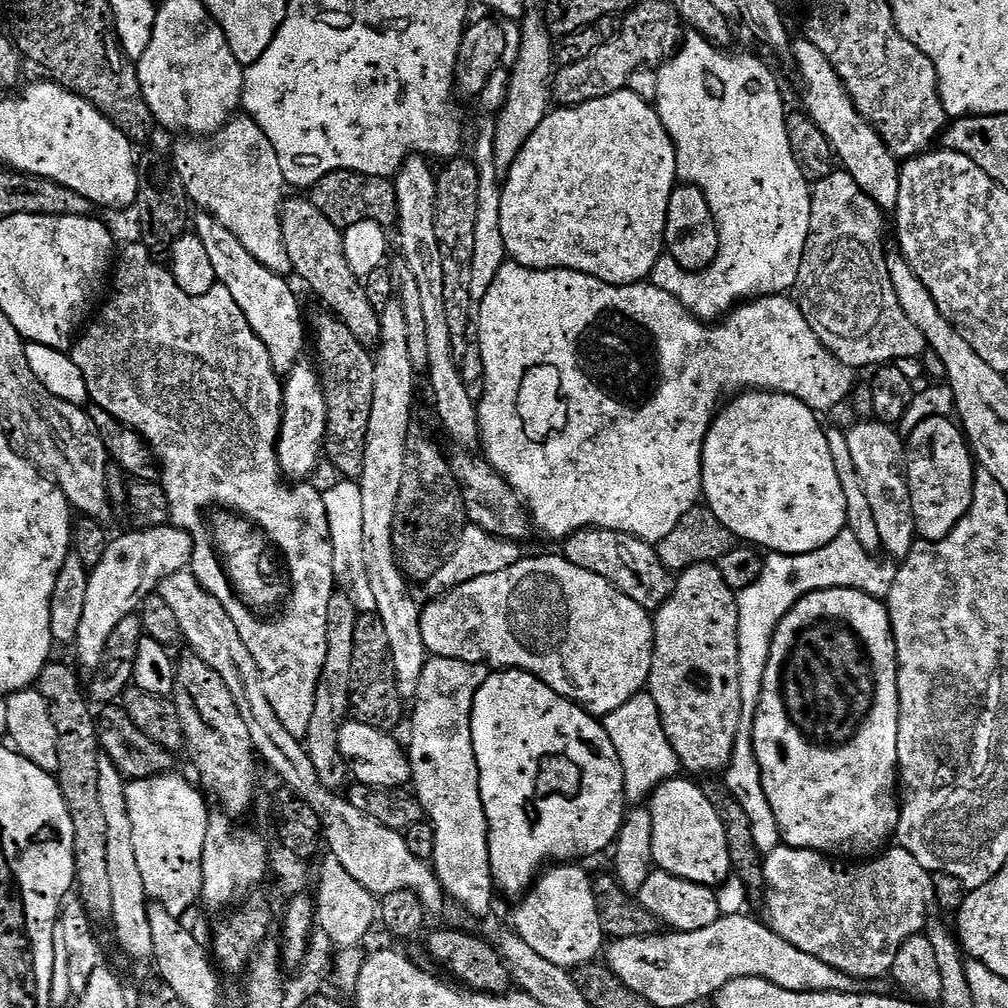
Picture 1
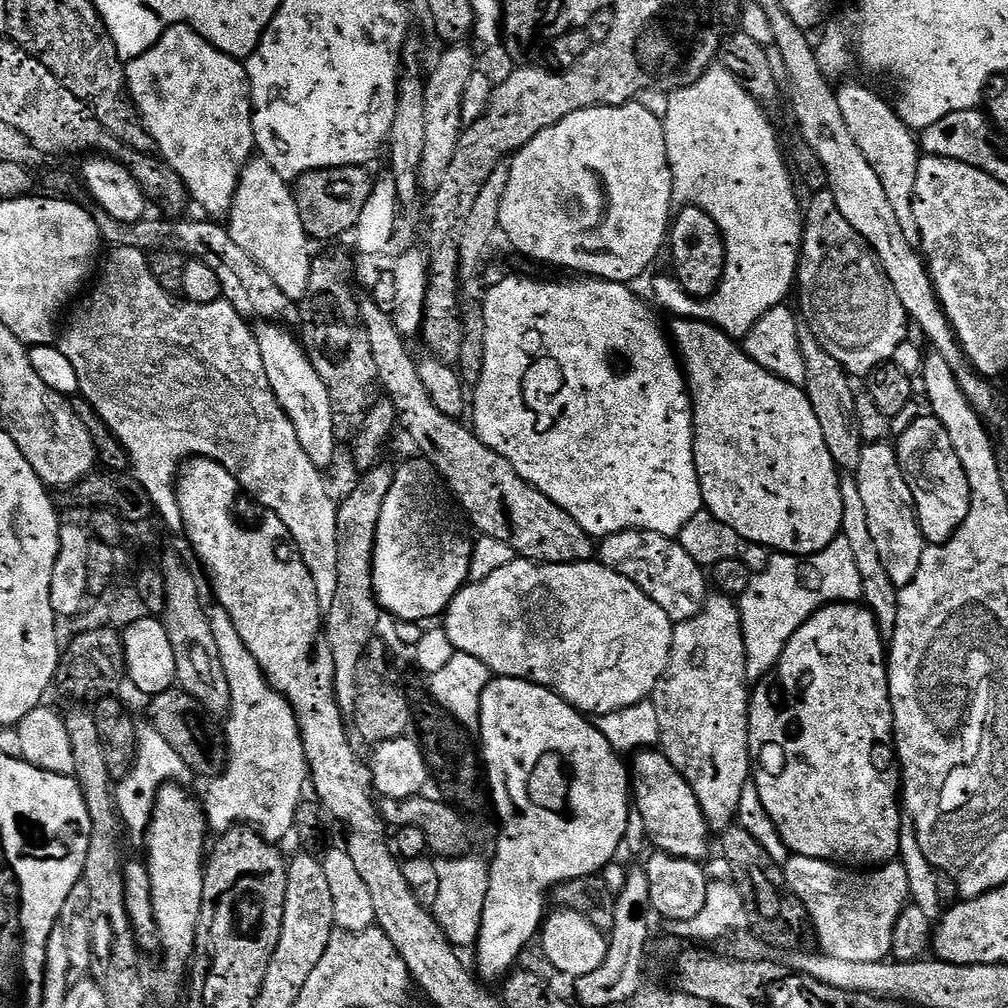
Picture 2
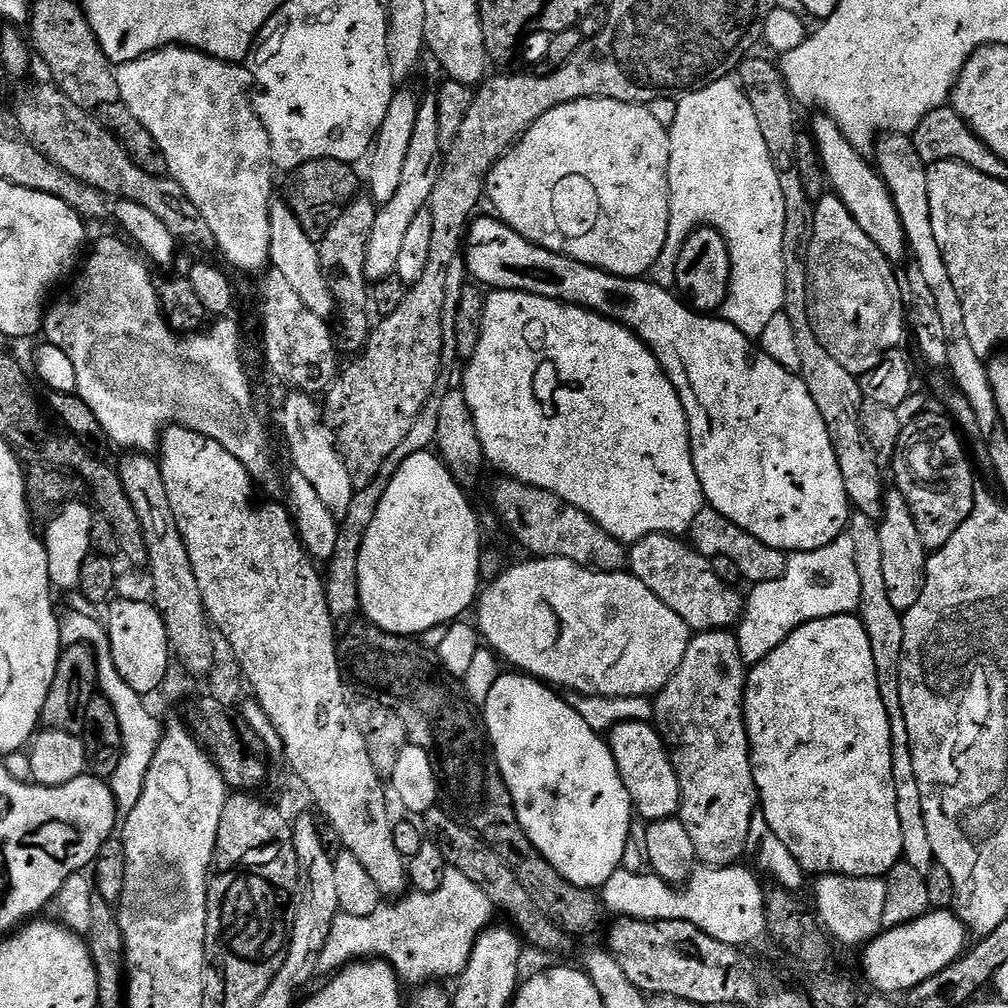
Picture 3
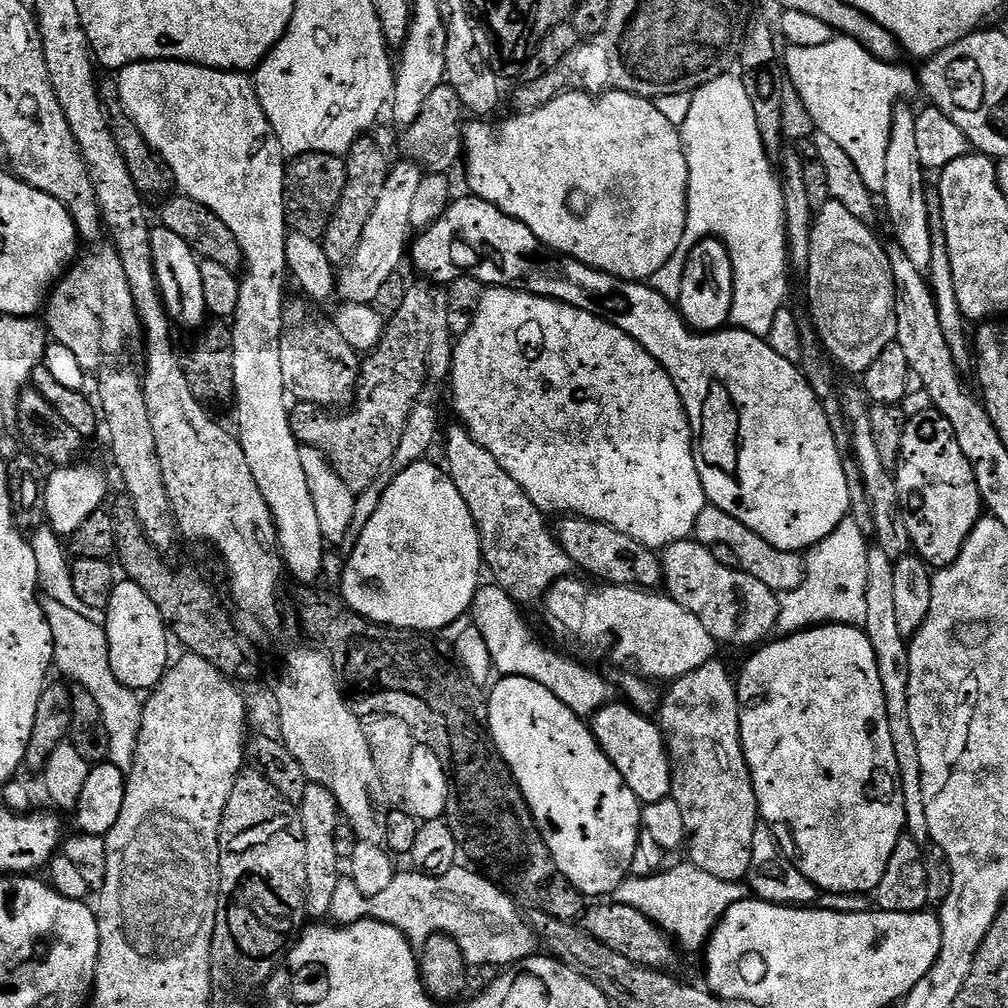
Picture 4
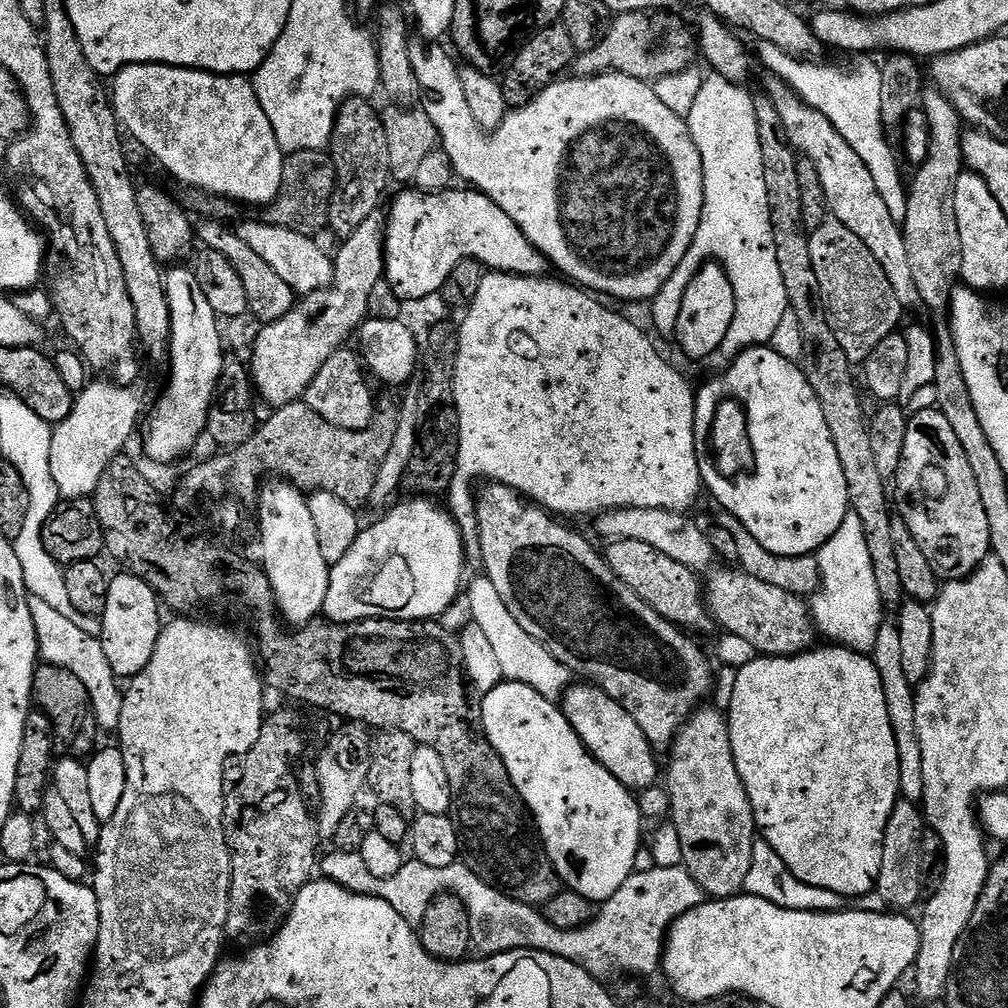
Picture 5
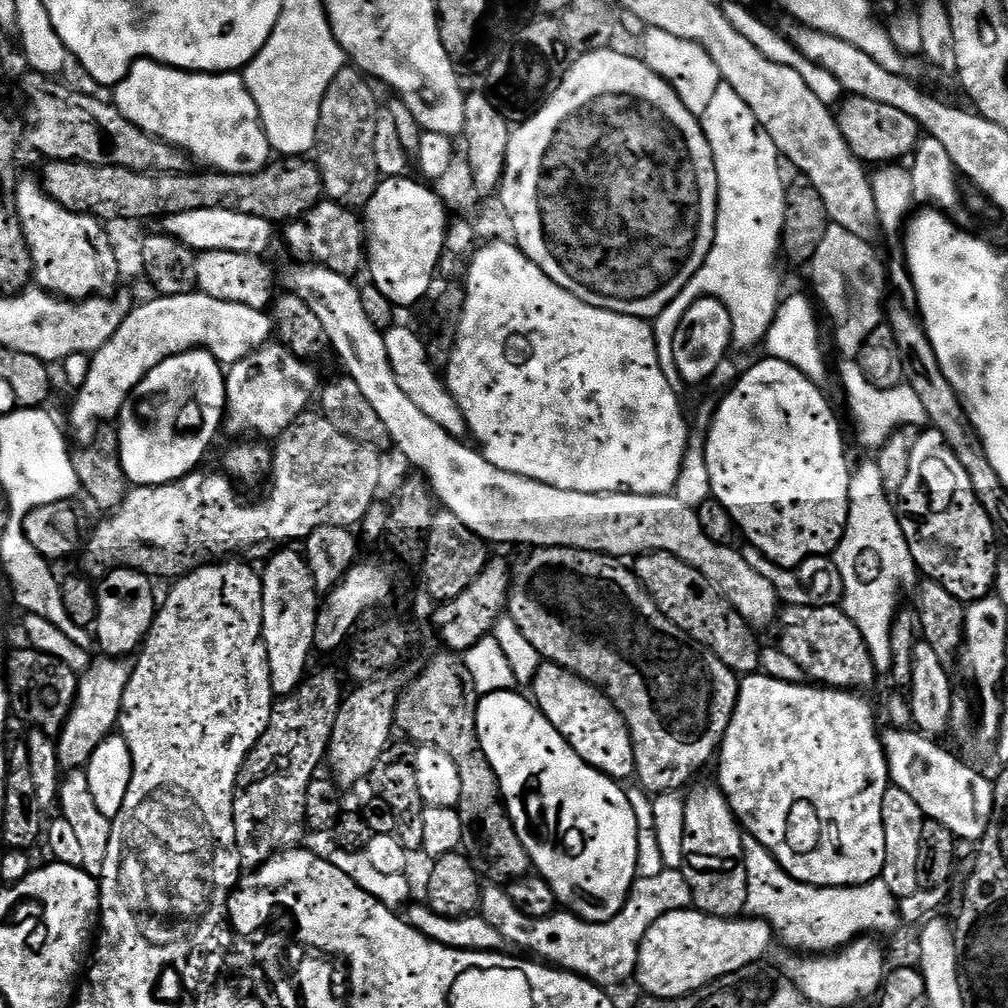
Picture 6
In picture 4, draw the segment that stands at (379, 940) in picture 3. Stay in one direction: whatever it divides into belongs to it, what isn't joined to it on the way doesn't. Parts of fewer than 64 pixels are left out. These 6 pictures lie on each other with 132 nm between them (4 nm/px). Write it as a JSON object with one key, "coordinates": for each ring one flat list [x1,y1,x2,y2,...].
{"coordinates":[[457,866,441,876,400,870,382,894,373,896,364,896,351,878,341,878,334,889,334,899,330,901,331,919,336,919,333,921,340,926,359,920,381,920,397,928,413,946,422,946,437,934,450,936,460,944,464,963,468,966,511,966,527,956,537,955,538,937,531,923,520,917,517,901,487,875,468,868]]}

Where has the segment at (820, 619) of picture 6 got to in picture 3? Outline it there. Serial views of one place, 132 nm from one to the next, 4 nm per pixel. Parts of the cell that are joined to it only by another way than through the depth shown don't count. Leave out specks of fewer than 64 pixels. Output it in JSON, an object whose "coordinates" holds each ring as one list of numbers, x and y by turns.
{"coordinates":[[654,534,631,545,627,567,631,575,636,576,646,590,666,602,693,633,728,630,739,625,745,601,733,585,722,582,722,578,706,570,709,564,709,557,701,556,691,543,667,534]]}

